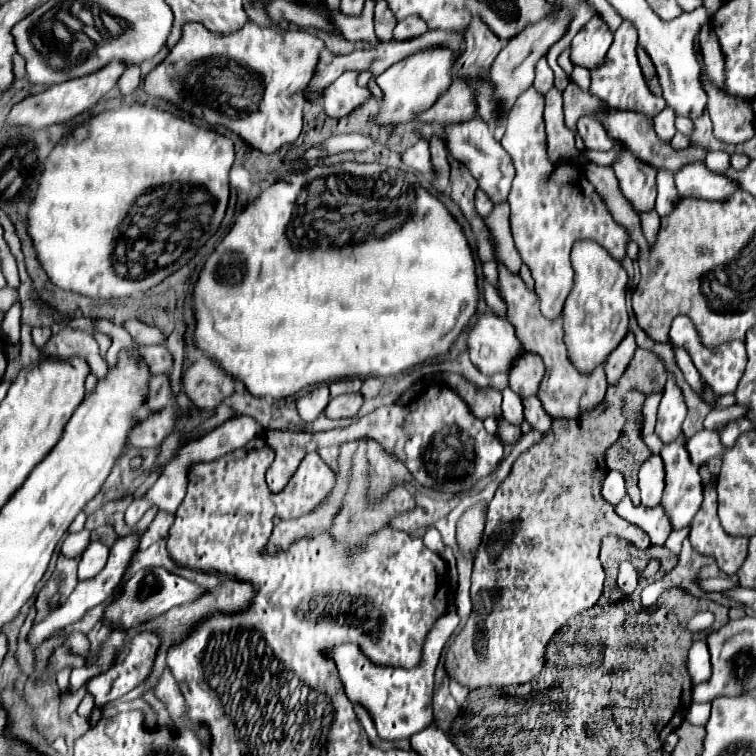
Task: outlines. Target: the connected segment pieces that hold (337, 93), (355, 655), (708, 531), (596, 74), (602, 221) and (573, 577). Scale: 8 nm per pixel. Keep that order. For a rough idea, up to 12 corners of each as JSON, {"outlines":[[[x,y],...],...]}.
{"outlines":[[[345,71],[323,91],[323,109],[341,119],[369,91],[357,85],[357,71]],[[451,605],[417,669],[377,667],[357,645],[331,655],[381,739],[433,723],[435,669],[459,625]],[[717,477],[703,489],[689,541],[729,575],[741,567],[749,537],[727,535],[717,519]],[[629,21],[615,31],[591,93],[613,109],[655,117],[665,99],[643,79]],[[533,87],[501,145],[515,247],[543,317],[557,321],[583,237],[613,259],[631,235],[573,161],[549,159]],[[639,347],[581,419],[517,457],[487,507],[473,611],[447,653],[473,691],[523,685],[593,607],[601,539],[651,545],[603,499]]]}

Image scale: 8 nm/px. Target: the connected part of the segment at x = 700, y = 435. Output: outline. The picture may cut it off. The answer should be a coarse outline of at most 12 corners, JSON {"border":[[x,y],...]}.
{"border":[[697,431],[685,447],[695,465],[717,455],[717,433]]}

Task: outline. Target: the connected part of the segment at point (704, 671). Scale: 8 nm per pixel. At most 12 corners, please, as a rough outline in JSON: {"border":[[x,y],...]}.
{"border":[[705,641],[693,643],[687,669],[693,685],[711,677]]}

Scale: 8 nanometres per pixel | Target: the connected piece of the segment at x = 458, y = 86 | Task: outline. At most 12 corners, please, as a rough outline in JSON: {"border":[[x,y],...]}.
{"border":[[453,79],[437,103],[419,115],[425,123],[465,123],[477,117],[477,95]]}

